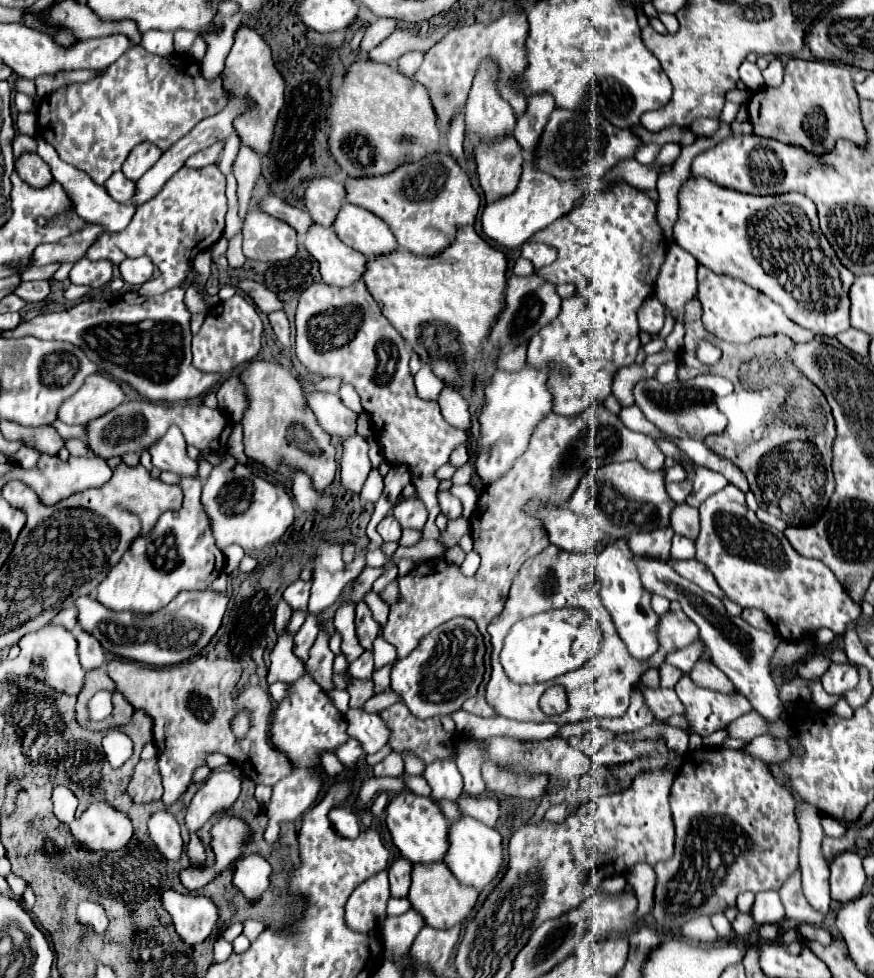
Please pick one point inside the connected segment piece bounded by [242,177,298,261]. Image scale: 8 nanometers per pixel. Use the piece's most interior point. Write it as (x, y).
(265, 239)

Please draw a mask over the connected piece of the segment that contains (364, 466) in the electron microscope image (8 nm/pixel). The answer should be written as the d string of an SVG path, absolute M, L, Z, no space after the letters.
M350 435L342 441L342 457L340 457L340 477L342 485L354 493L360 493L372 465L368 459L368 443L362 435Z

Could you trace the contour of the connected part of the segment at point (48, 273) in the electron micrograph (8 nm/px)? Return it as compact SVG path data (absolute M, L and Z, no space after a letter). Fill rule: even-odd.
M53 263L42 267L32 267L21 274L22 281L50 280L60 267L59 263Z

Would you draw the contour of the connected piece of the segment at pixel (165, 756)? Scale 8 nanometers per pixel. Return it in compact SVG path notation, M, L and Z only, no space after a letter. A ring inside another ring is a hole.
M196 657L174 667L154 669L126 659L112 659L108 663L108 675L116 683L116 691L122 693L134 709L146 711L154 721L158 767L164 781L164 805L172 805L186 791L192 771L204 763L208 751L218 751L230 757L232 763L256 785L262 783L272 787L292 771L290 761L282 753L278 755L268 739L270 695L262 687L251 686L232 699L232 691L238 685L236 661L208 661L204 657ZM240 709L250 711L250 729L242 739L238 739L232 731L232 719L240 713Z

